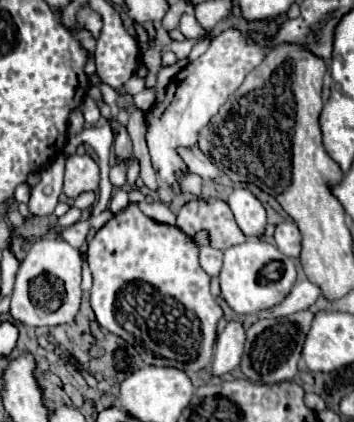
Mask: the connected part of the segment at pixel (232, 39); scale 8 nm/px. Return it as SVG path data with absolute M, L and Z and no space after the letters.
M227 29L217 39L211 41L209 49L199 59L185 65L179 71L179 75L173 77L173 81L167 87L167 101L153 105L145 117L147 145L153 167L159 171L161 183L169 187L177 185L177 173L187 171L187 165L183 163L175 149L181 145L183 147L197 145L199 131L211 121L211 117L219 111L227 97L243 83L245 75L263 61L265 55L267 49L263 45L245 39L237 29Z

